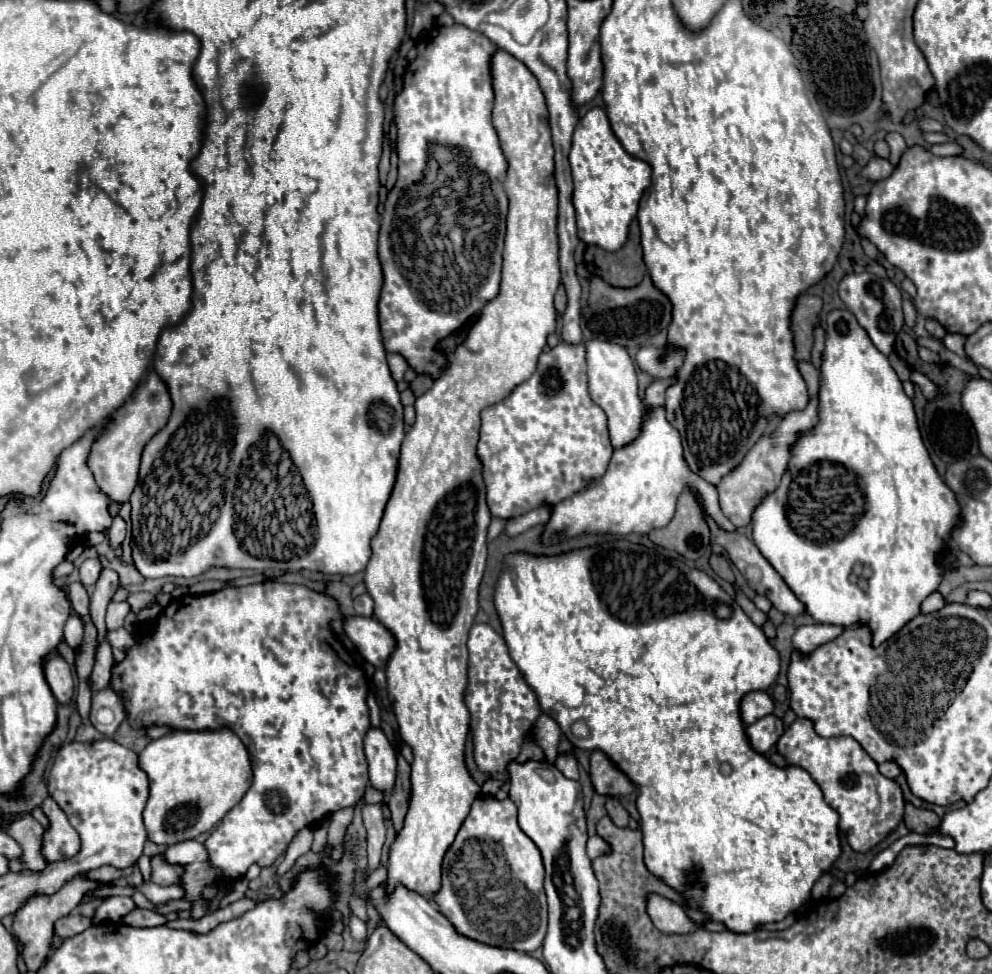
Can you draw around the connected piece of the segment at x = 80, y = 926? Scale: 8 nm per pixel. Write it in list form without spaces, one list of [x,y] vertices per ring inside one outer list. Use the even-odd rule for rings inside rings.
[[[69,914],[69,916],[63,916],[55,922],[53,934],[59,936],[59,938],[71,938],[71,936],[83,932],[87,926],[91,926],[89,918],[79,916],[79,914]]]

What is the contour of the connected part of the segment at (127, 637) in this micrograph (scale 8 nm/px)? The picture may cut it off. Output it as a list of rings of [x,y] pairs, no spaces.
[[[117,628],[117,630],[109,630],[107,632],[107,640],[113,648],[117,650],[127,650],[133,642],[135,642],[135,634],[131,634],[129,630],[125,628]]]

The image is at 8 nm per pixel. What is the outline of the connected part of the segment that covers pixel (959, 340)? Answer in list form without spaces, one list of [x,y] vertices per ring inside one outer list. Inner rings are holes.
[[[945,334],[943,338],[943,346],[959,356],[965,356],[963,352],[963,342],[965,342],[965,336],[963,334]]]

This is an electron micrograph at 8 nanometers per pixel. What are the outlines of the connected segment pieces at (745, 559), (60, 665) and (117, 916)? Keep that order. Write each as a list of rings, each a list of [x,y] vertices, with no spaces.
[[[697,492],[697,502],[701,504],[701,510],[703,510],[703,520],[707,522],[707,526],[709,526],[709,532],[711,532],[711,540],[715,542],[715,544],[719,544],[719,546],[723,546],[725,550],[727,550],[727,554],[729,554],[729,558],[731,558],[731,562],[739,568],[739,572],[747,578],[747,582],[749,582],[749,586],[757,592],[757,594],[763,594],[763,596],[767,596],[769,600],[771,600],[771,604],[779,610],[779,612],[783,612],[783,614],[791,614],[791,616],[797,616],[797,614],[801,614],[805,608],[803,608],[803,604],[795,598],[795,594],[789,590],[789,596],[787,596],[787,584],[783,582],[783,578],[775,572],[775,568],[765,560],[765,556],[757,550],[757,546],[745,536],[745,534],[741,534],[739,530],[733,530],[733,532],[729,532],[729,530],[725,530],[725,528],[721,528],[707,512],[705,512],[705,508],[703,508],[703,496]]]
[[[51,652],[45,658],[43,670],[45,670],[47,684],[53,690],[53,696],[61,704],[69,702],[73,696],[73,674],[71,674],[71,666],[67,664],[67,660],[59,652]]]
[[[113,896],[103,900],[95,914],[93,914],[93,924],[105,924],[105,922],[119,922],[125,914],[129,914],[135,908],[135,902],[131,896]]]

